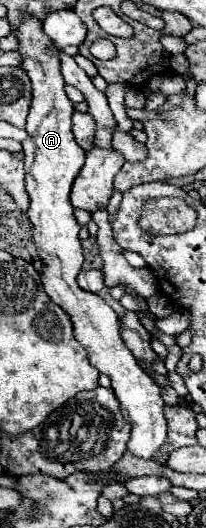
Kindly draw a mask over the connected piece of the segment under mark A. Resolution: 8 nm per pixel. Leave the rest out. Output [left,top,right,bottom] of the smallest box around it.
[17,18,167,460]

